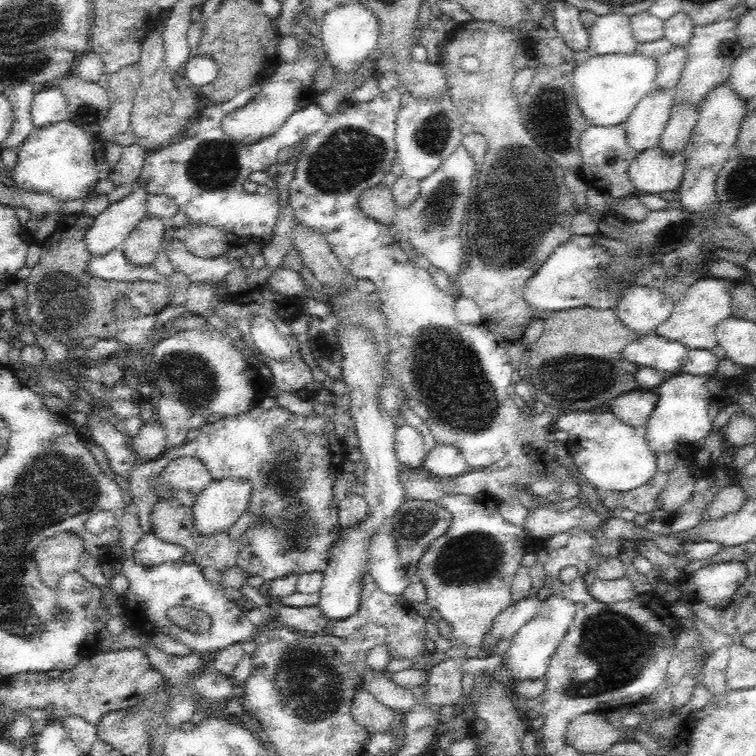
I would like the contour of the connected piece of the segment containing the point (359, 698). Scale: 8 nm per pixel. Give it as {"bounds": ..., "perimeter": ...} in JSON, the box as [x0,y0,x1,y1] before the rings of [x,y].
{"bounds":[351,691,399,734],"perimeter":[[[358,691],[351,702],[352,718],[370,734],[397,730],[399,714],[376,700],[373,694]]]}

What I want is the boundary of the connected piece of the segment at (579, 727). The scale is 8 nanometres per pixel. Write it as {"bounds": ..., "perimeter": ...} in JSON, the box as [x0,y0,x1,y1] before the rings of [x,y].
{"bounds":[565,712,625,752],"perimeter":[[[586,712],[568,722],[565,741],[578,752],[604,752],[625,737],[623,729],[623,725],[614,727],[602,714]]]}

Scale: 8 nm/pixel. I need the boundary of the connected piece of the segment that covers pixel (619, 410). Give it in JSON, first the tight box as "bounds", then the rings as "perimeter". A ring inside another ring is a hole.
{"bounds":[609,389,660,428],"perimeter":[[[644,389],[640,392],[631,390],[624,396],[620,395],[610,404],[609,408],[624,424],[638,428],[647,424],[656,409],[658,398],[660,396],[656,392],[648,392]]]}

